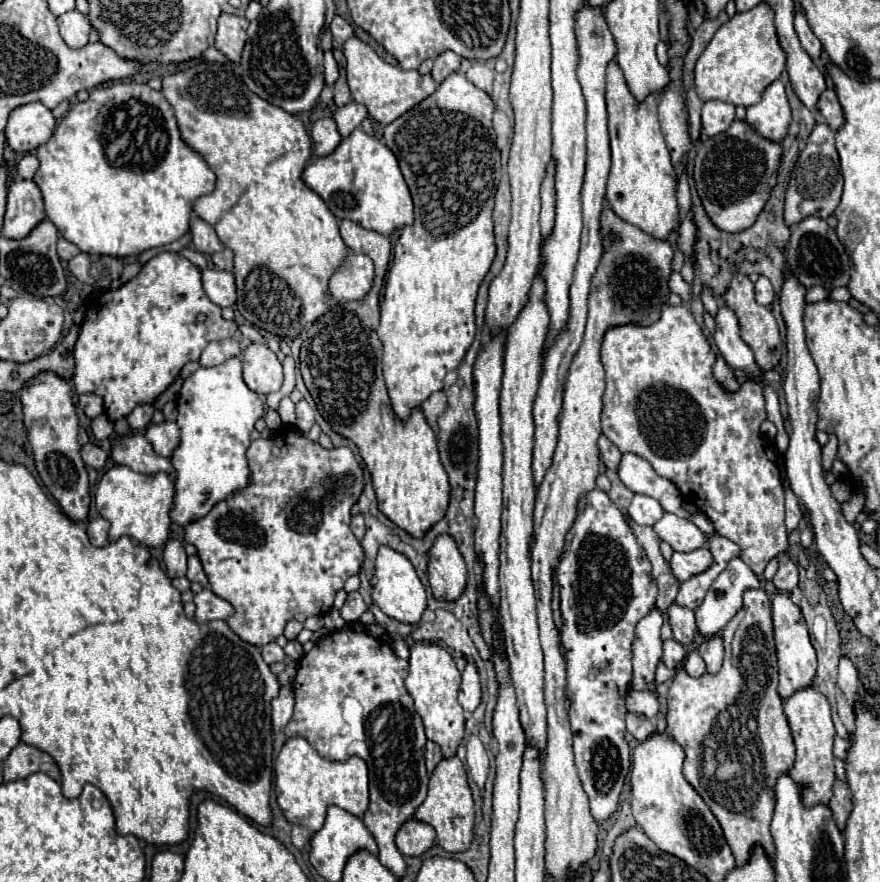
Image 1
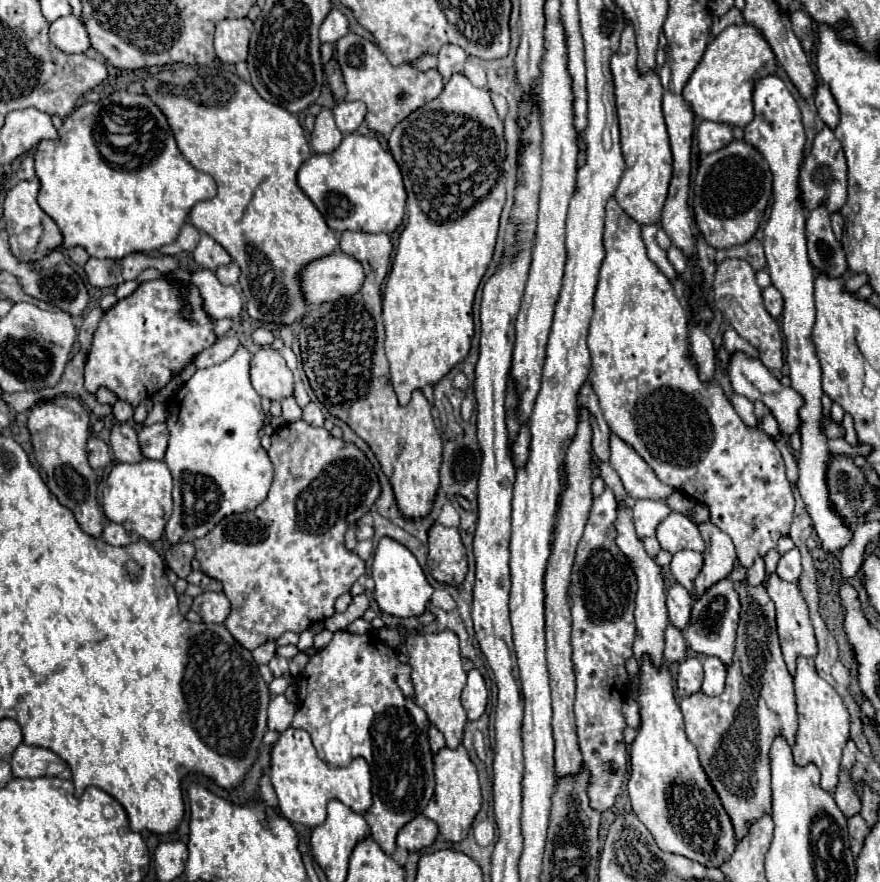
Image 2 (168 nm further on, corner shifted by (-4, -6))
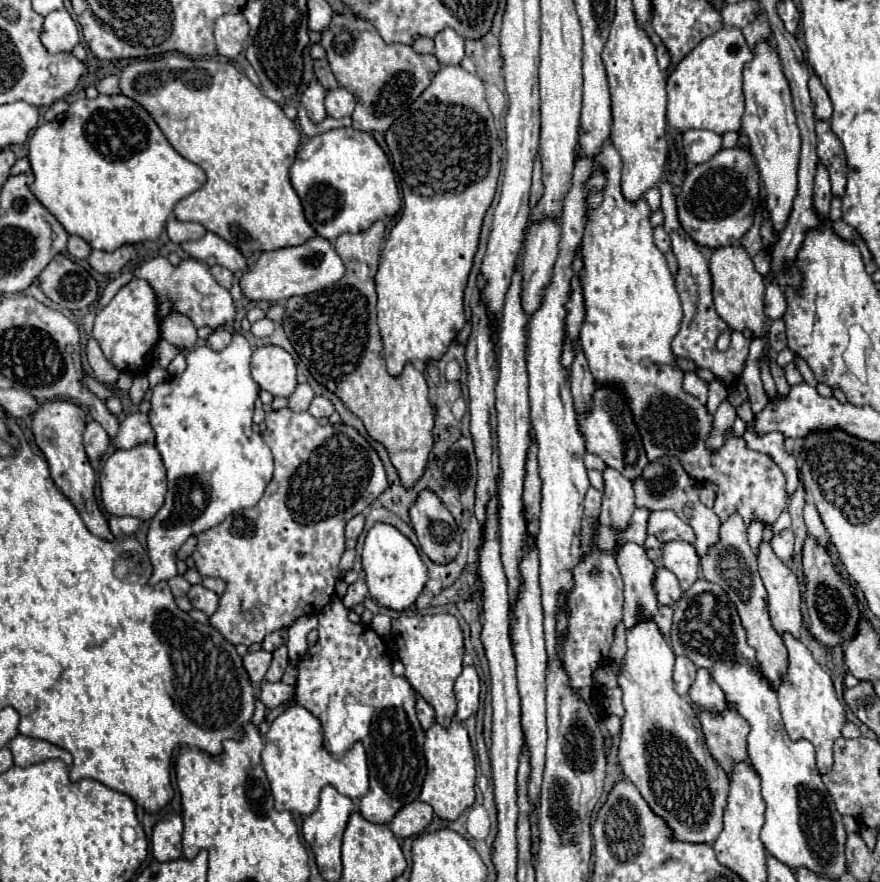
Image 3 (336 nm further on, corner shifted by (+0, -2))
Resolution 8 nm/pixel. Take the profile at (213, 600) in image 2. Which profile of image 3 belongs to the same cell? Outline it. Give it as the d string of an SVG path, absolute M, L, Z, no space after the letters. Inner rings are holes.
M201 584L197 586L191 586L191 590L187 592L193 608L197 610L203 610L207 616L211 616L215 610L217 610L217 604L219 604L219 596L207 588L203 588Z

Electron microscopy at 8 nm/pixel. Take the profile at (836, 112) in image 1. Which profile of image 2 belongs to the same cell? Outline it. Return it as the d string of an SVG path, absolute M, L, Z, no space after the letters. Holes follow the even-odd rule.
M819 82L817 88L815 88L815 106L817 106L817 112L821 116L821 120L835 130L835 126L839 124L839 108L835 104L835 98L829 90L827 84Z

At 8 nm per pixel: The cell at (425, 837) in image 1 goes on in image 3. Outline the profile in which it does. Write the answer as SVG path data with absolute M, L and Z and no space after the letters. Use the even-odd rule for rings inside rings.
M415 800L395 814L389 828L397 838L403 840L403 838L411 838L411 836L421 834L431 824L431 818L433 818L431 806Z

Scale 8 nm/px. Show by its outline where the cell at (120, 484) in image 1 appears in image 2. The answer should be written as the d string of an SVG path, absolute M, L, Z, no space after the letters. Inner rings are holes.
M143 458L135 464L117 462L109 472L103 488L103 512L111 522L121 524L125 530L133 534L143 536L149 542L159 540L167 524L167 518L173 512L171 476L169 468L165 468L165 462L149 458Z

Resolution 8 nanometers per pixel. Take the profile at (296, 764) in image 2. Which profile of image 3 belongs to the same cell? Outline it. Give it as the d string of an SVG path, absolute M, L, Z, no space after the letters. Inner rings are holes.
M293 704L287 712L275 718L265 736L267 742L261 756L277 810L299 812L303 816L313 814L319 806L319 792L327 784L351 800L359 800L369 792L368 762L363 744L357 742L341 760L337 760L323 748L319 720L303 706Z

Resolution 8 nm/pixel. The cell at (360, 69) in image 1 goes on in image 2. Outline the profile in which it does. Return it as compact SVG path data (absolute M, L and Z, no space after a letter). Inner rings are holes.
M353 32L345 34L335 44L335 50L337 50L337 62L339 62L343 78L345 78L347 100L365 102L367 104L367 114L365 114L367 126L385 138L403 118L407 118L413 110L427 104L429 100L437 98L443 90L443 78L437 70L421 72L411 64L391 66L377 44L361 38Z

